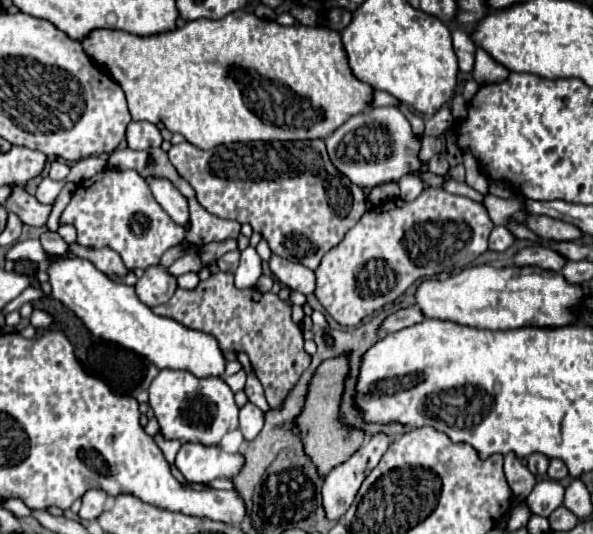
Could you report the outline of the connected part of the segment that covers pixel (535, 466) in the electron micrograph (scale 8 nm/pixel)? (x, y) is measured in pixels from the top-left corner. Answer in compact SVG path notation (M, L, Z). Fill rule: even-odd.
M531 454L527 460L529 460L527 468L529 468L535 476L543 476L543 474L547 472L547 468L549 468L549 458L545 458L545 454Z

